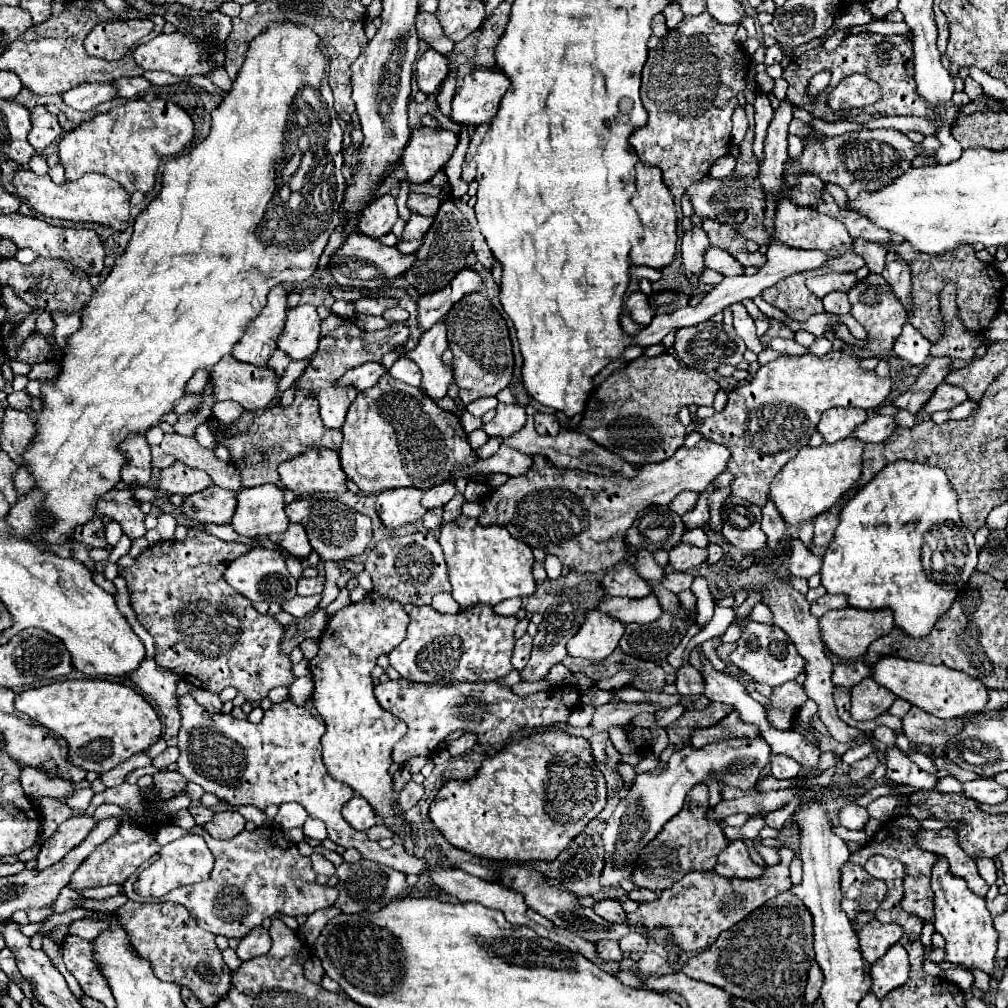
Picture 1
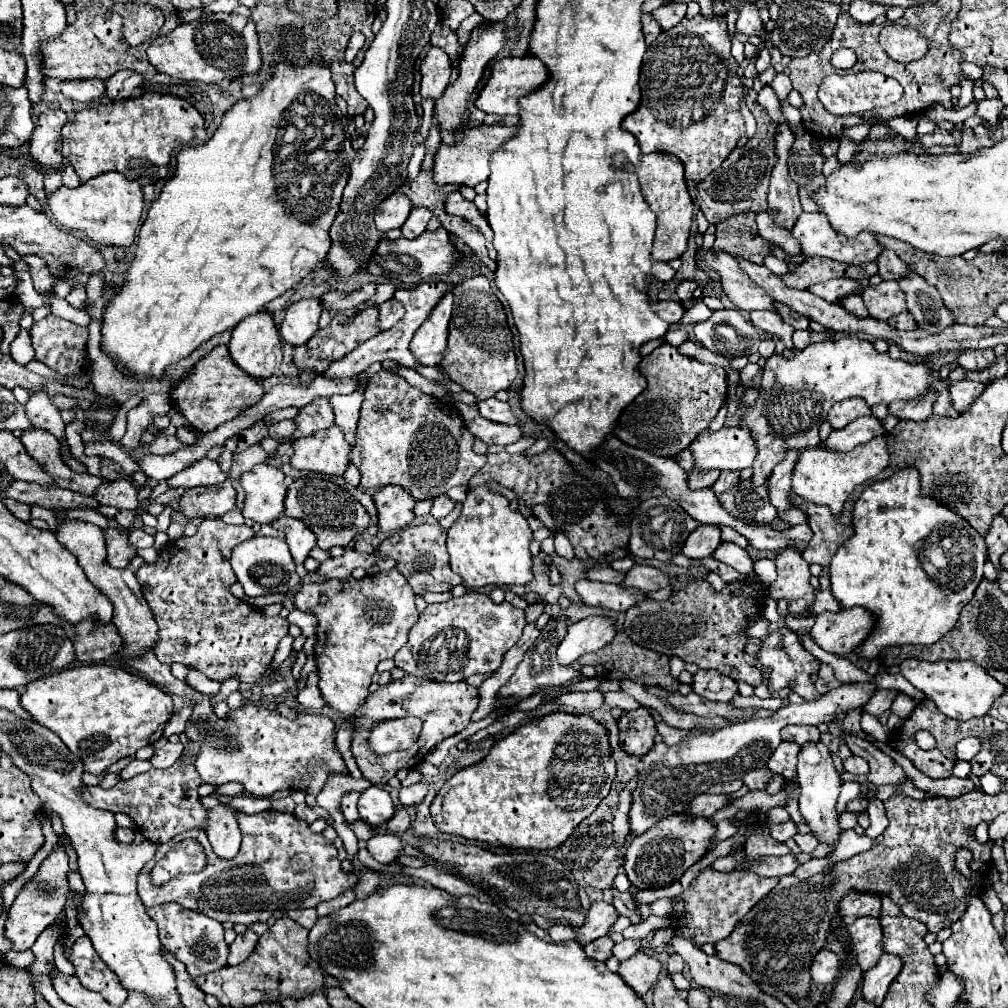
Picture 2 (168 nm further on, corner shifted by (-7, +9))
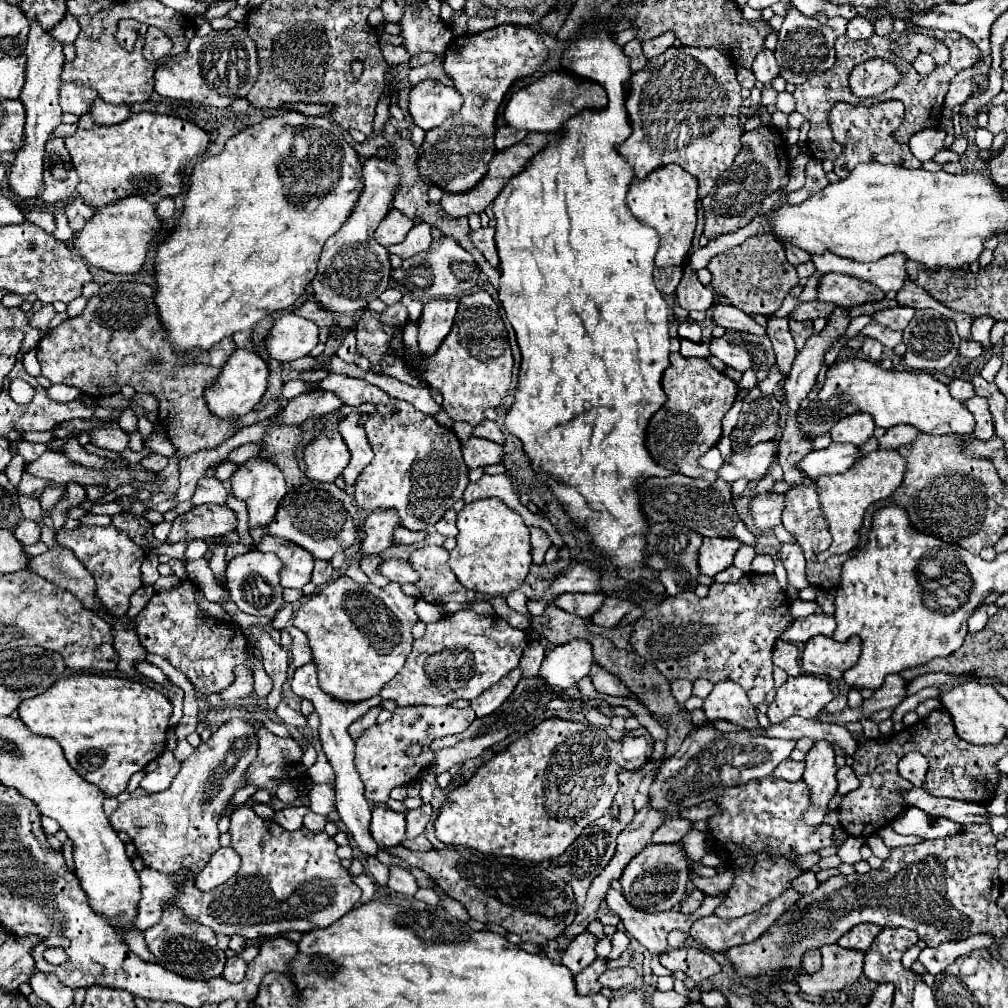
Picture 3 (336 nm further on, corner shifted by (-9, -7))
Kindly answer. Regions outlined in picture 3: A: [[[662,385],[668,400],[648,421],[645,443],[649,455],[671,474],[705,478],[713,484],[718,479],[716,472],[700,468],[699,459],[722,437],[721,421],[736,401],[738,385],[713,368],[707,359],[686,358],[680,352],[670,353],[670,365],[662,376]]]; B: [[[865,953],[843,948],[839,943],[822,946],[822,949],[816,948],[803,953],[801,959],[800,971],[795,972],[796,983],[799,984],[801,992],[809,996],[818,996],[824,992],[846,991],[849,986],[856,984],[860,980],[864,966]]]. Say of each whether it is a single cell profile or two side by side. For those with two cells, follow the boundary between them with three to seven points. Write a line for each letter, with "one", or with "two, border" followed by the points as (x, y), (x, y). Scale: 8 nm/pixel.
A: one
B: two, border (822, 949), (820, 967), (814, 972), (801, 970)

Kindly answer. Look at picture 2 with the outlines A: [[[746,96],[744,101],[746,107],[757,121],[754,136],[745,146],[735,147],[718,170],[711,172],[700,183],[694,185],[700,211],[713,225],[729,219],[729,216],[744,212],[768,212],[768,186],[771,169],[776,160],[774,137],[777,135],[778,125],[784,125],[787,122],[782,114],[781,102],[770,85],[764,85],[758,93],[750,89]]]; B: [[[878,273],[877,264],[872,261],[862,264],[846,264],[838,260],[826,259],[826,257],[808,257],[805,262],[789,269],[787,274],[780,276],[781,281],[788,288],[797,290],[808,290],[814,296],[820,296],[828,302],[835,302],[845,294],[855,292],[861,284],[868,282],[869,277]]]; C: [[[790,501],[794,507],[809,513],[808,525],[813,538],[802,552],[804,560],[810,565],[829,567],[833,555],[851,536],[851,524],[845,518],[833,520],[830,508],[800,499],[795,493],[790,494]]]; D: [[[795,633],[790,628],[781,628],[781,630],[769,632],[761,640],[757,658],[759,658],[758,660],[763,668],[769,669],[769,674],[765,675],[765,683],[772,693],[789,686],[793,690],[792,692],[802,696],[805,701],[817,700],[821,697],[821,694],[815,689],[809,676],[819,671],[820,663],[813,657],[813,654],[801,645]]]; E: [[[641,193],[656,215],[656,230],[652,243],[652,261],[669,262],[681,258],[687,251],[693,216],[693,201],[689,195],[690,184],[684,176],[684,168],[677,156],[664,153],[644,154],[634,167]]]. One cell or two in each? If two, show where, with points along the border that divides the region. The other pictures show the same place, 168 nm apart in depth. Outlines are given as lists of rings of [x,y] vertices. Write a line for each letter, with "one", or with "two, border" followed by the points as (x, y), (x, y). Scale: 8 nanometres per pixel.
A: two, border (758, 93), (758, 103), (768, 117), (777, 125)
B: two, border (862, 283), (858, 279), (852, 279), (848, 276), (834, 277), (815, 283), (808, 288)
C: one
D: one
E: one

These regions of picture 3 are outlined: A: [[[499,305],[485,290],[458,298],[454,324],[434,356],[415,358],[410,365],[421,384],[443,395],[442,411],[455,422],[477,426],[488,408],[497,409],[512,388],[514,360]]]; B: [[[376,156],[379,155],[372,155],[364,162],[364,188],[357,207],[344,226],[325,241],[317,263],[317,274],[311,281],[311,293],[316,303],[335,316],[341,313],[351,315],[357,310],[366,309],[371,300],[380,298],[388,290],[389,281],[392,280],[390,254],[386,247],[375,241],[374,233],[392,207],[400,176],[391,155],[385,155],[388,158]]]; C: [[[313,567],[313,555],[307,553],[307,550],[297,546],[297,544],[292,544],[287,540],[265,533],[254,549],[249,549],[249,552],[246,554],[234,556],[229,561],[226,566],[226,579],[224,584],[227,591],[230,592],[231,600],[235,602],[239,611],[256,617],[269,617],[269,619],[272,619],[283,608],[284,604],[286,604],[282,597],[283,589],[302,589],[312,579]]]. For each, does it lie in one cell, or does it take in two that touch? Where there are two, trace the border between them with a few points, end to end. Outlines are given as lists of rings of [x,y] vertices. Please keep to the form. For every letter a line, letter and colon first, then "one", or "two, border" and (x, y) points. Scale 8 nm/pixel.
A: one
B: one
C: two, border (255, 549), (271, 552), (277, 556), (282, 564), (279, 572), (279, 582), (283, 588)

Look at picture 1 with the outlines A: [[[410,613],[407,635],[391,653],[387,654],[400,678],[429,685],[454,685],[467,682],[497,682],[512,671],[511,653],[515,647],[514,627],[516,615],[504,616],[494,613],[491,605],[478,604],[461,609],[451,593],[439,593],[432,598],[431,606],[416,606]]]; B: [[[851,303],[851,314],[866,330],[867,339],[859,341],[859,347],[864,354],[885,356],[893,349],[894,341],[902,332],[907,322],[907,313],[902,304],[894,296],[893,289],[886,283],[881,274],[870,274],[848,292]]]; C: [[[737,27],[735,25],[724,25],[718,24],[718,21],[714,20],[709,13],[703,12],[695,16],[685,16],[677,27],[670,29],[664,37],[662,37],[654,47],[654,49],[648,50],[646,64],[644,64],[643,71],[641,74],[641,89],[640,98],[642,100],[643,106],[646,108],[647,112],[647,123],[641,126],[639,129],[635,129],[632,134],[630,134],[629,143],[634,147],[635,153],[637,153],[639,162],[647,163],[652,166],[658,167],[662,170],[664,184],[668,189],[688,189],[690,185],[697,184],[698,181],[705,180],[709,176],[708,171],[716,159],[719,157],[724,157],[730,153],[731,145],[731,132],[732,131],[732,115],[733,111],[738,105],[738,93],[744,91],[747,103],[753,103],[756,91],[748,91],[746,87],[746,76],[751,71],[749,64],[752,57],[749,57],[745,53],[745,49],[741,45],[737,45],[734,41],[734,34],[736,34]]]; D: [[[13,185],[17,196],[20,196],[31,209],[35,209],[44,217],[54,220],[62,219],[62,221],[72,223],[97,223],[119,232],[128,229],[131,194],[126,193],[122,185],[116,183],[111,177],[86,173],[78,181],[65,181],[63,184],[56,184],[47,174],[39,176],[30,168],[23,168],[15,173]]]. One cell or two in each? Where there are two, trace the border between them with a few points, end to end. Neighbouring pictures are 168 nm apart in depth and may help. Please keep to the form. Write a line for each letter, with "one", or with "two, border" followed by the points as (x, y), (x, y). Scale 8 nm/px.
A: two, border (430, 606), (442, 613), (452, 613), (460, 610)
B: one
C: one
D: one

